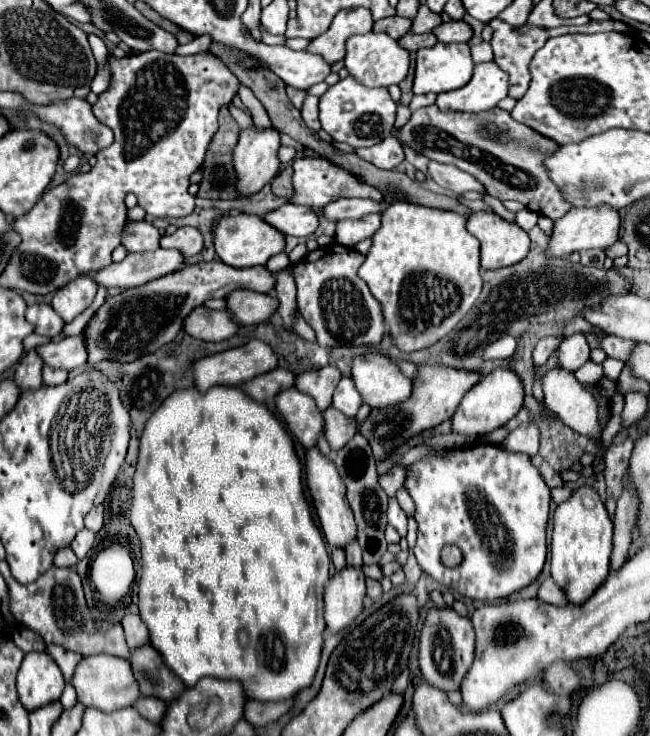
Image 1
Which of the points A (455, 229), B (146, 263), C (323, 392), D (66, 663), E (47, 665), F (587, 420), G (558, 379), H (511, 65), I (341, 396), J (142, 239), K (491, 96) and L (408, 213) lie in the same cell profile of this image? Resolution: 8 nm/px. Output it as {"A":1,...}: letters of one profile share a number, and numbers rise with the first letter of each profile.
{"A":1,"B":2,"C":3,"D":4,"E":5,"F":6,"G":6,"H":7,"I":8,"J":9,"K":10,"L":1}

